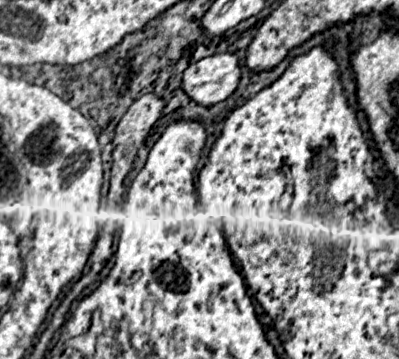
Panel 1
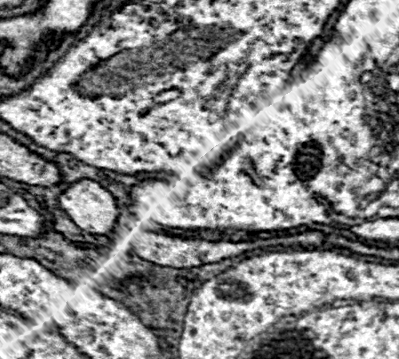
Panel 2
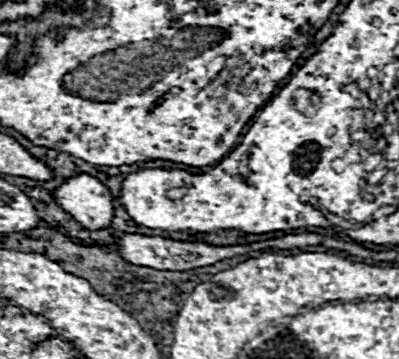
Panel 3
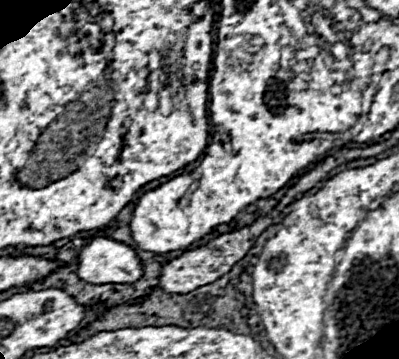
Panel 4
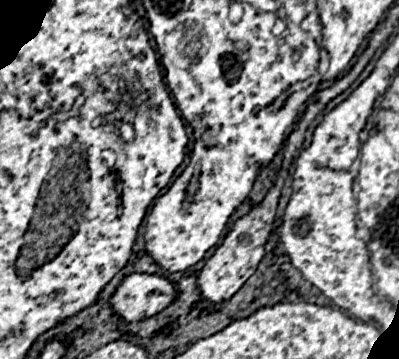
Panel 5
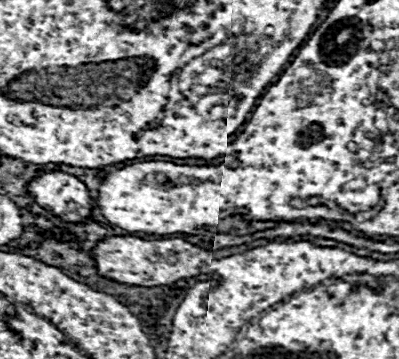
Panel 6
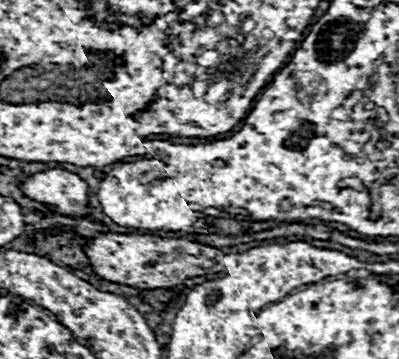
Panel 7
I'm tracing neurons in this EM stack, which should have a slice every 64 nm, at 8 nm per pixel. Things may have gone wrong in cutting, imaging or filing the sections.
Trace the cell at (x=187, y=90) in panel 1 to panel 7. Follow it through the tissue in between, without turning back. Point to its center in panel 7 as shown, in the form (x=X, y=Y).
(x=63, y=189)

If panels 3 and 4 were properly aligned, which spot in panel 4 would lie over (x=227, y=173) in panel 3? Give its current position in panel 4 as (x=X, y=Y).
(x=219, y=159)

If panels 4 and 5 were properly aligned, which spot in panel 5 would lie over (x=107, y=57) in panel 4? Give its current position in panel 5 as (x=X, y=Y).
(x=65, y=106)

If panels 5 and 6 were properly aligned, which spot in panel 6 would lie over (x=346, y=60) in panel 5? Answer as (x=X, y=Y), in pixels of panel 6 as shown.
(x=378, y=232)

